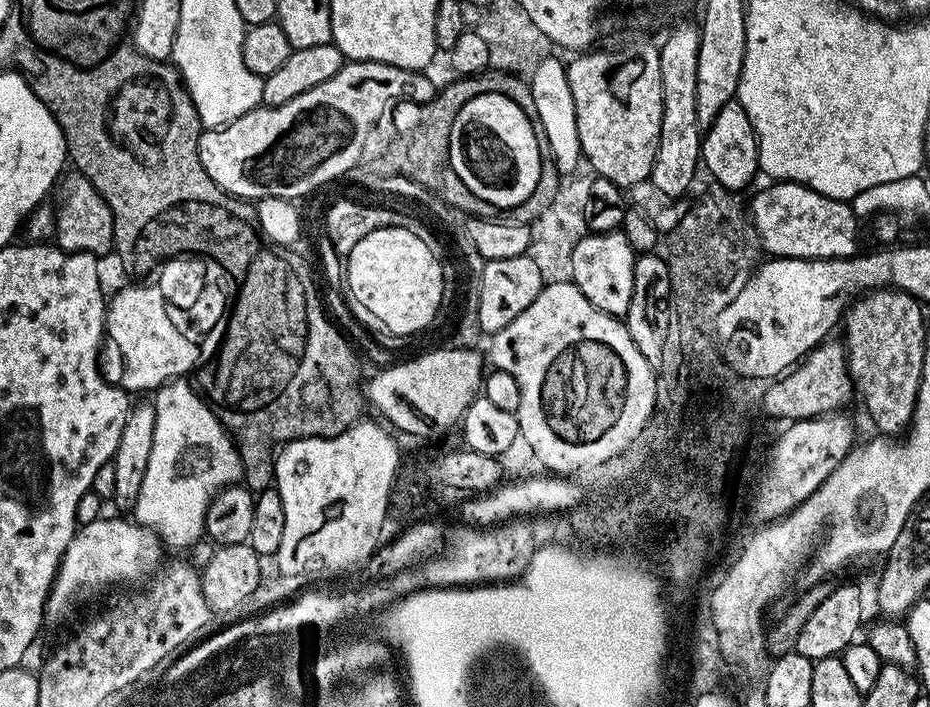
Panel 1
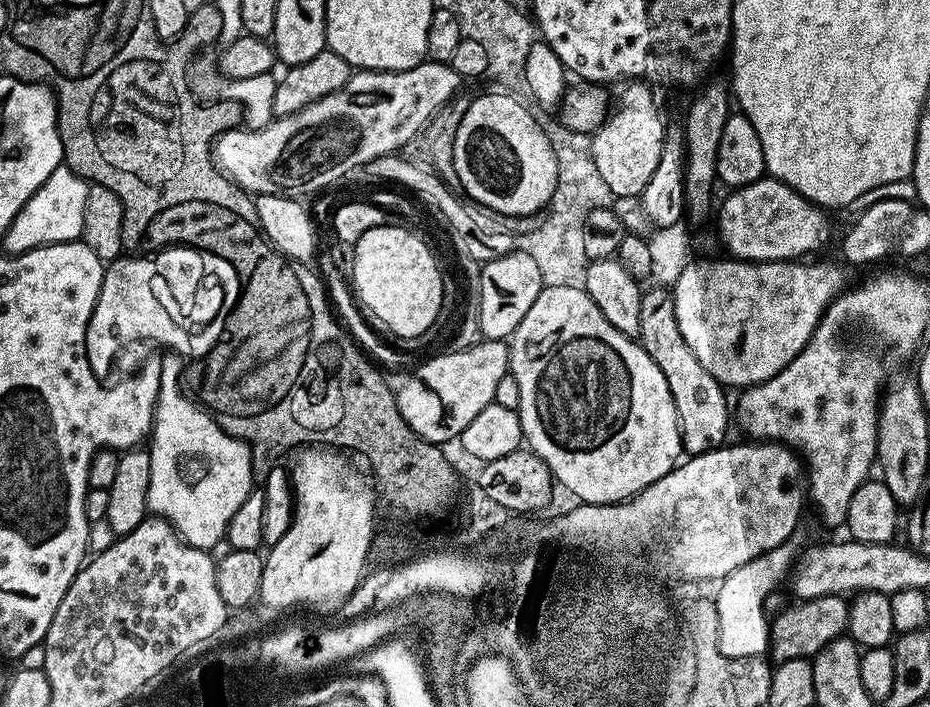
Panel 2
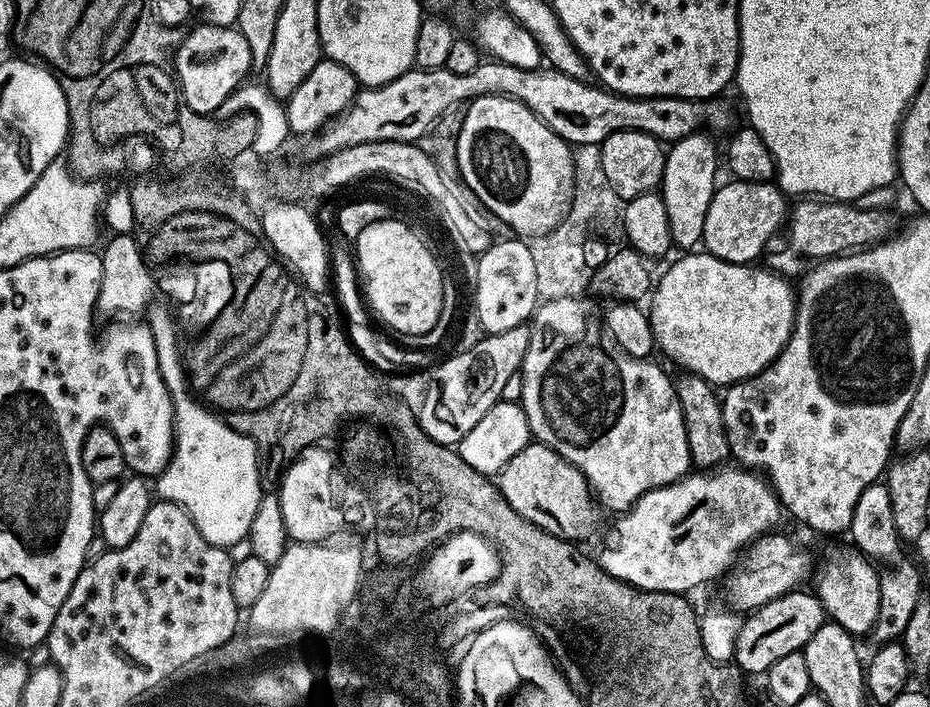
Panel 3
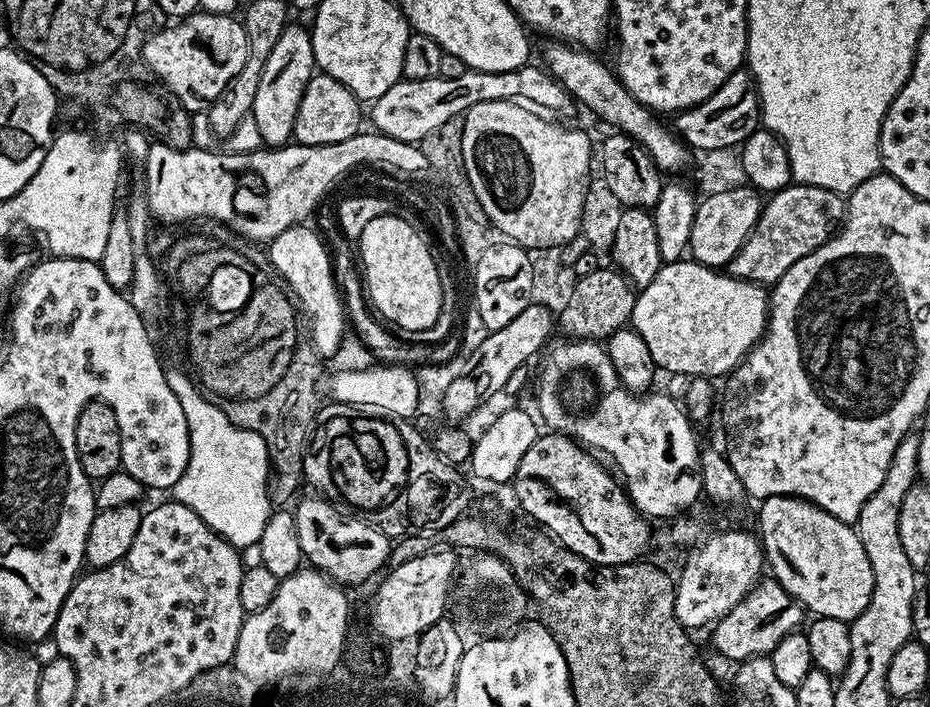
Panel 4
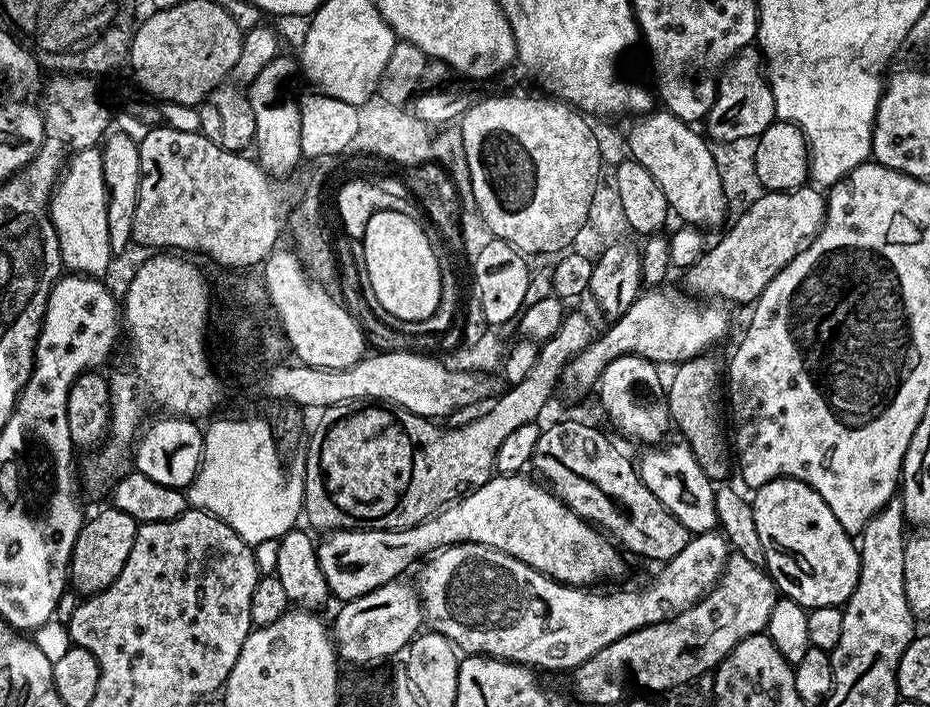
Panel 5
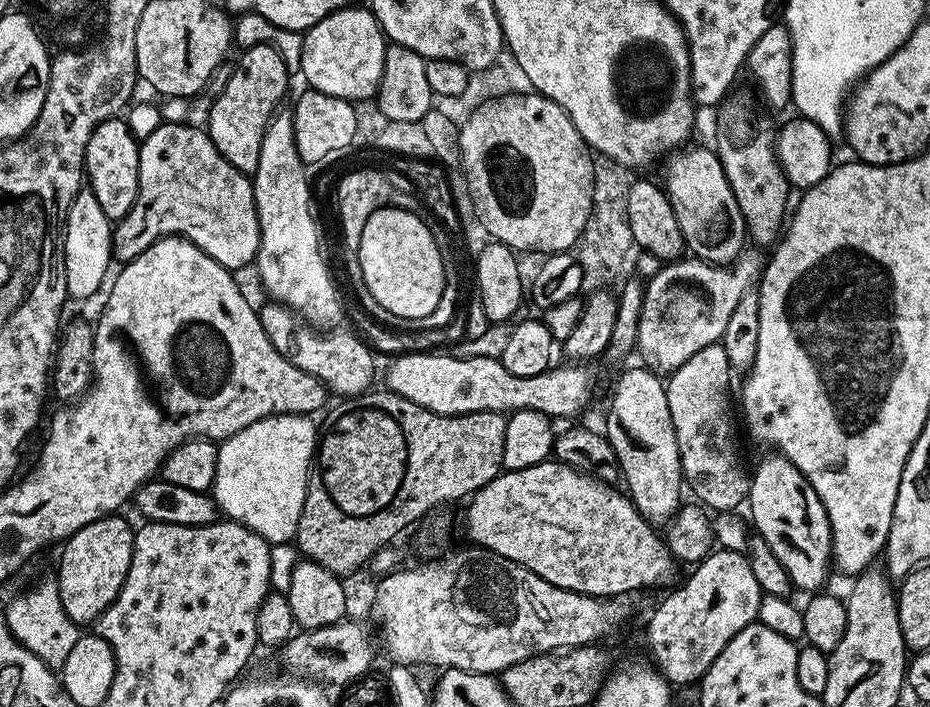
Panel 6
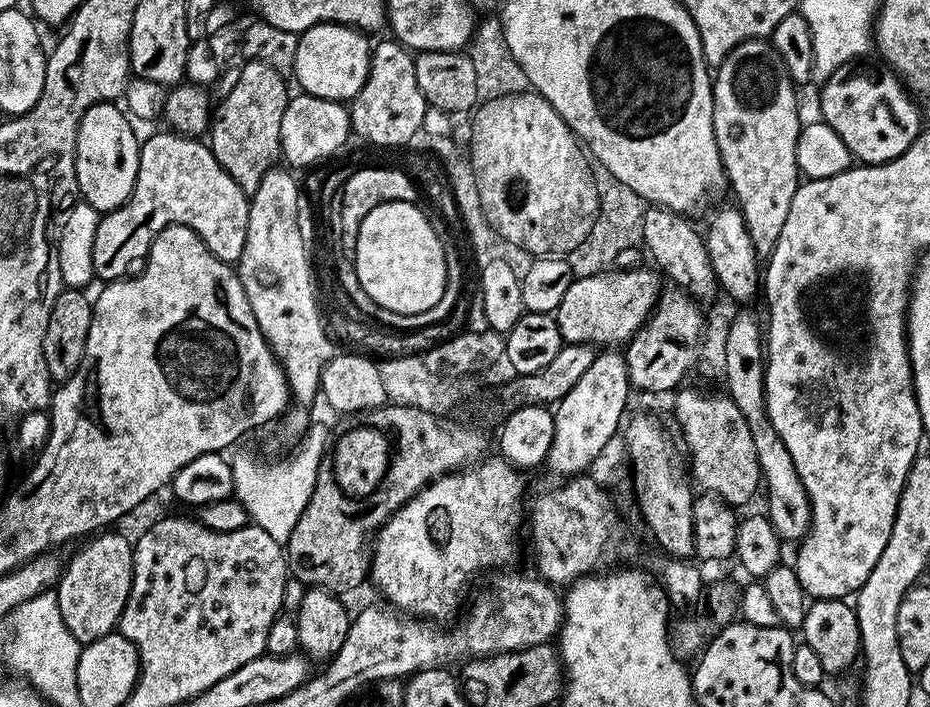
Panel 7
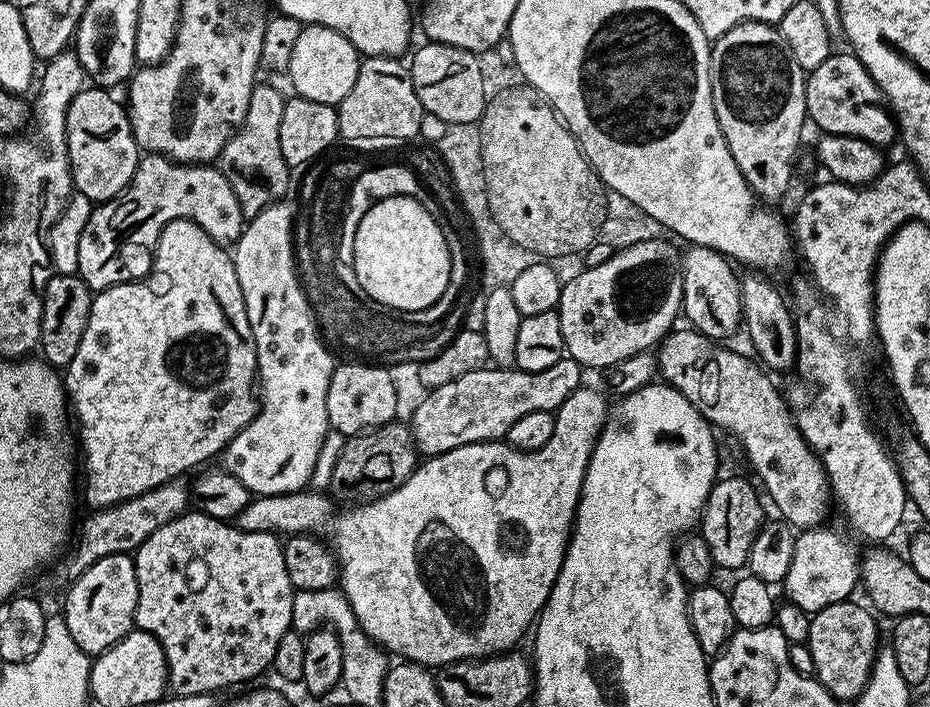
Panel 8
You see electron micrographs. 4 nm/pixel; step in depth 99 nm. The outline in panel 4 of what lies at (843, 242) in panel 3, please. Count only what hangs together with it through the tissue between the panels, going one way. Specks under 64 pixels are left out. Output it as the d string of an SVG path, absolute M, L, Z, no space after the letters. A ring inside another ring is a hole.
M794 182L765 201L754 230L726 270L739 280L774 286L790 266L836 234L845 215L846 204L839 193Z

